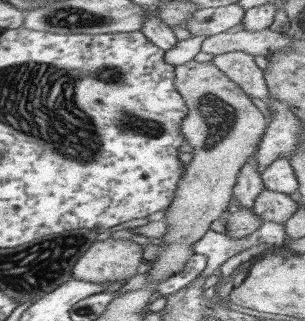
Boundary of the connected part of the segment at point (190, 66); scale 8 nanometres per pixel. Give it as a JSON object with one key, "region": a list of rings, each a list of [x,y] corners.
{"region":[[[211,60],[181,63],[175,67],[173,86],[175,80],[176,90],[187,106],[187,113],[179,123],[179,132],[184,136],[184,144],[193,148],[193,158],[184,168],[186,171],[163,217],[163,222],[168,224],[167,232],[159,241],[154,241],[159,244],[160,253],[154,260],[150,255],[145,259],[144,269],[151,280],[165,280],[179,273],[193,254],[191,244],[207,232],[211,222],[226,212],[237,175],[246,159],[255,152],[267,125],[267,119],[249,96],[219,71]]]}

